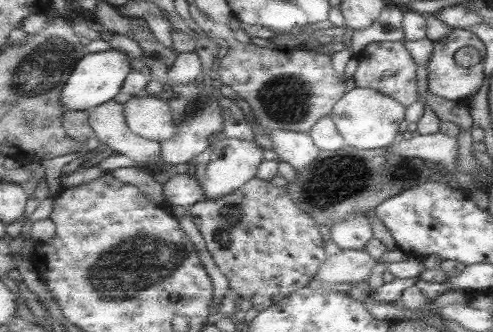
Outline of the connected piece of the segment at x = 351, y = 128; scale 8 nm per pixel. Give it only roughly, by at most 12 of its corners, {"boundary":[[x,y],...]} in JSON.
{"boundary":[[368,87],[331,110],[347,146],[394,145],[406,107]]}

